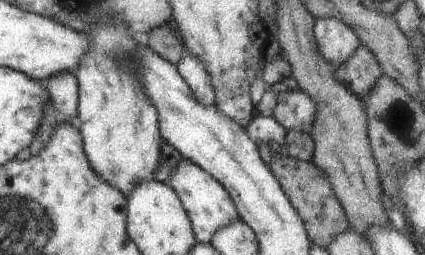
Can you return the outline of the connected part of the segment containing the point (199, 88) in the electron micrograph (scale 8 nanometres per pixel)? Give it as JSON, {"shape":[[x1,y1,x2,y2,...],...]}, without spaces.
{"shape":[[188,52,184,54,184,57,178,61,176,66,178,73,186,81,186,85,192,90,192,95,196,98,196,101,200,102,200,105,212,107,215,104,214,87,212,87,212,78,204,65,192,57]]}

